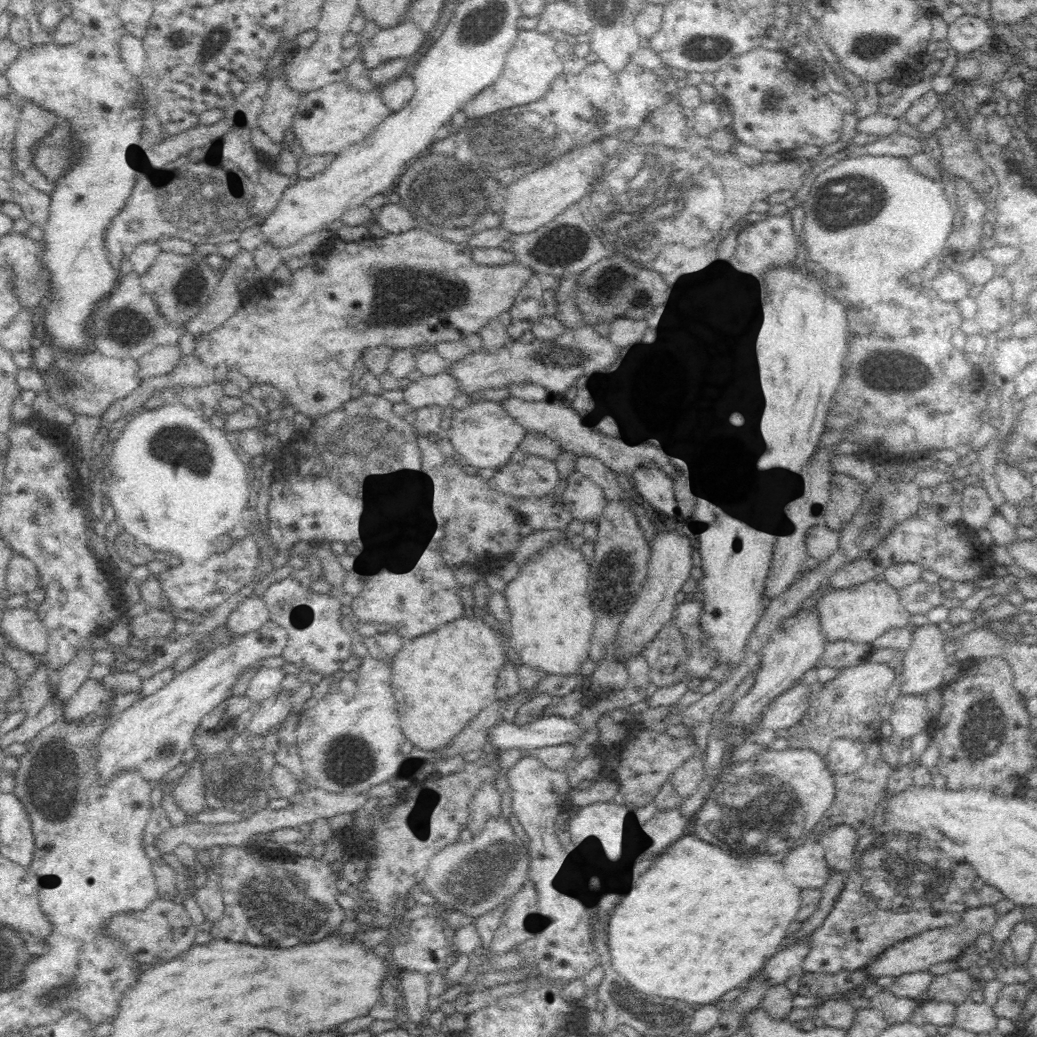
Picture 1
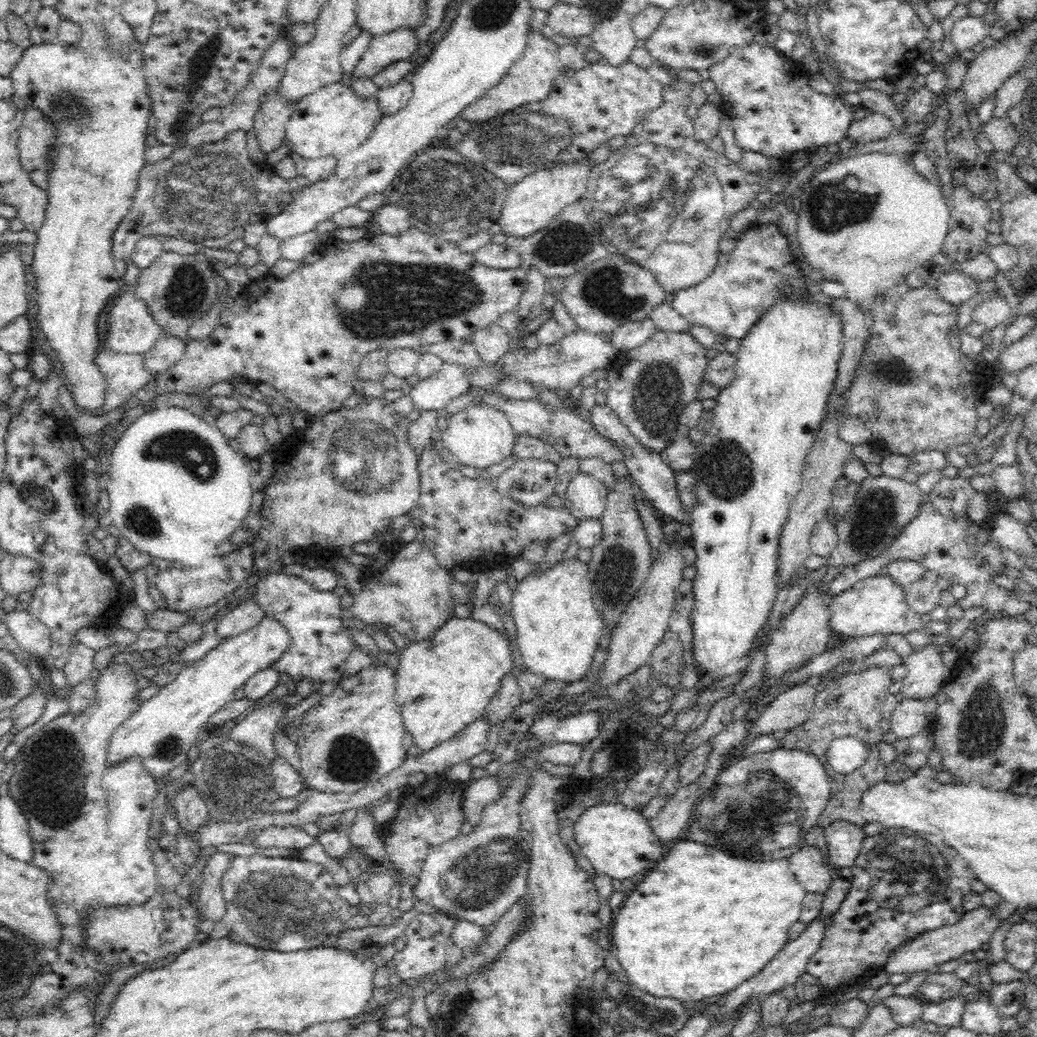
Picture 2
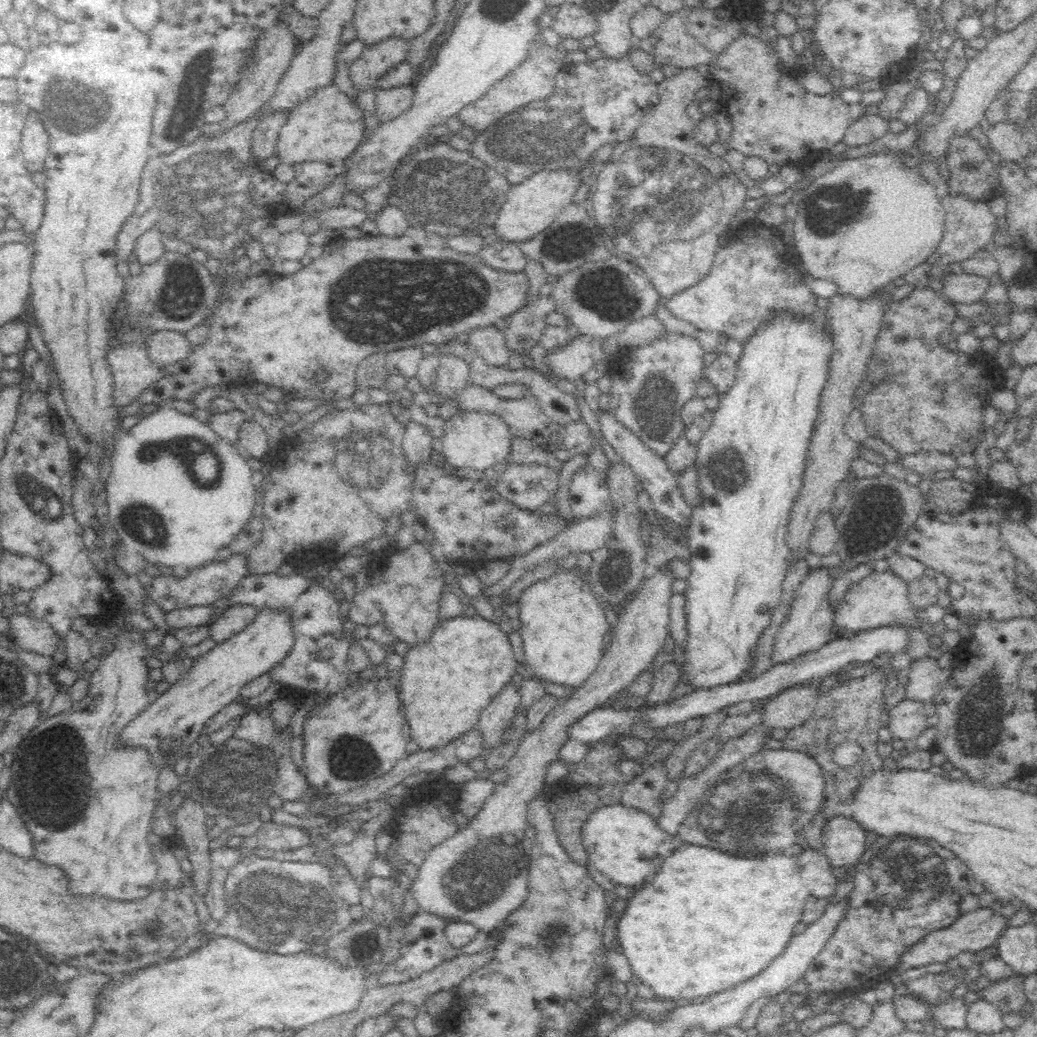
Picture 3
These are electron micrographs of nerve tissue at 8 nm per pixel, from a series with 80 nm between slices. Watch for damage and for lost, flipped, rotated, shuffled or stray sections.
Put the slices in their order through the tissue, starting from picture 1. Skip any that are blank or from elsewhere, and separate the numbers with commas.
1, 2, 3

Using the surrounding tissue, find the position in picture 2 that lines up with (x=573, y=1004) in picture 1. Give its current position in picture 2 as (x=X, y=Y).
(x=573, y=1004)

